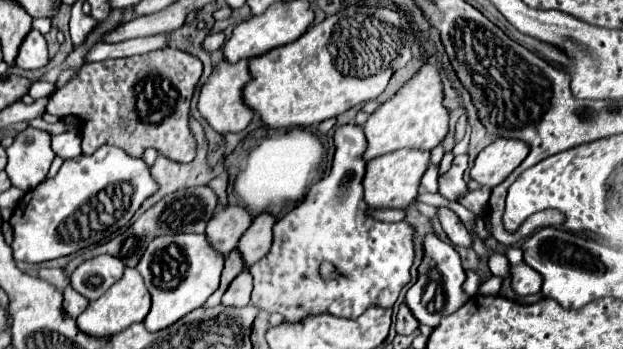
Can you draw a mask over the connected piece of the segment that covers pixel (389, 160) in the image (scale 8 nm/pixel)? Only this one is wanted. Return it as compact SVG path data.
M401 148L397 152L391 152L367 162L367 172L363 178L365 202L371 208L407 208L417 196L421 176L429 166L429 156L431 156L429 150Z

